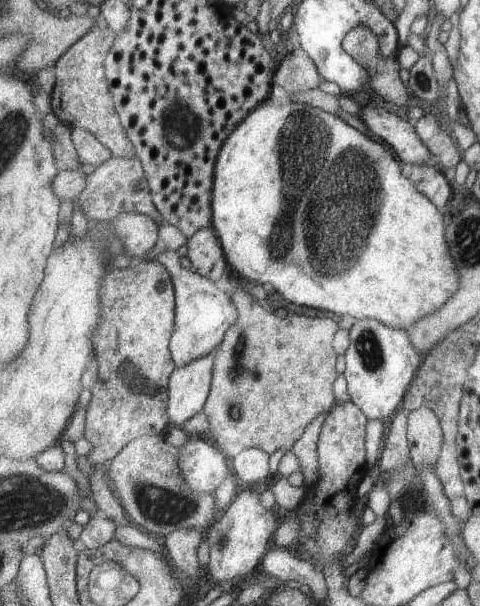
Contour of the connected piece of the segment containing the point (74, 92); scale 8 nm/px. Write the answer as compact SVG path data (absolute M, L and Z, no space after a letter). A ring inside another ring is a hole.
M98 26L87 32L79 41L76 41L55 65L56 81L51 93L51 108L60 122L70 125L73 129L82 128L94 133L115 155L123 157L133 157L137 153L135 144L129 139L128 131L117 113L115 100L106 78L106 69L104 66L106 57L111 51L117 34L109 26L106 29L100 29Z

